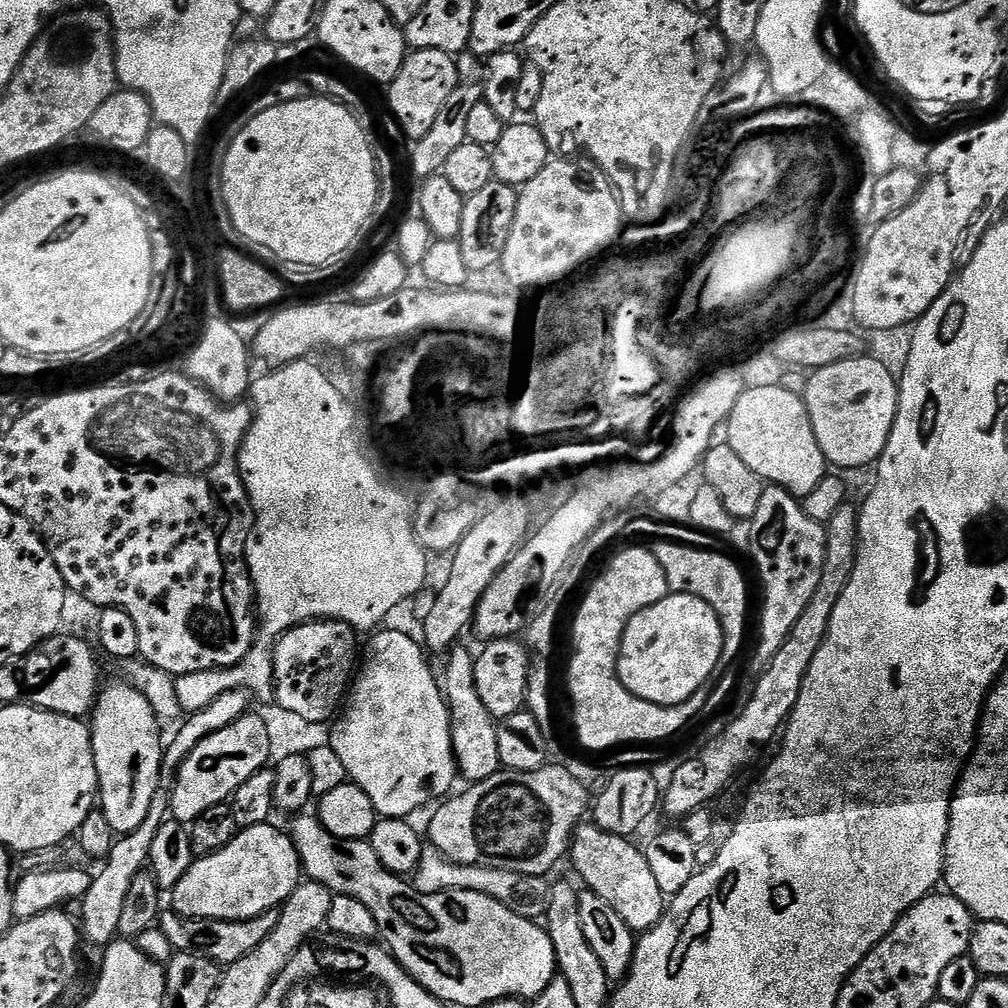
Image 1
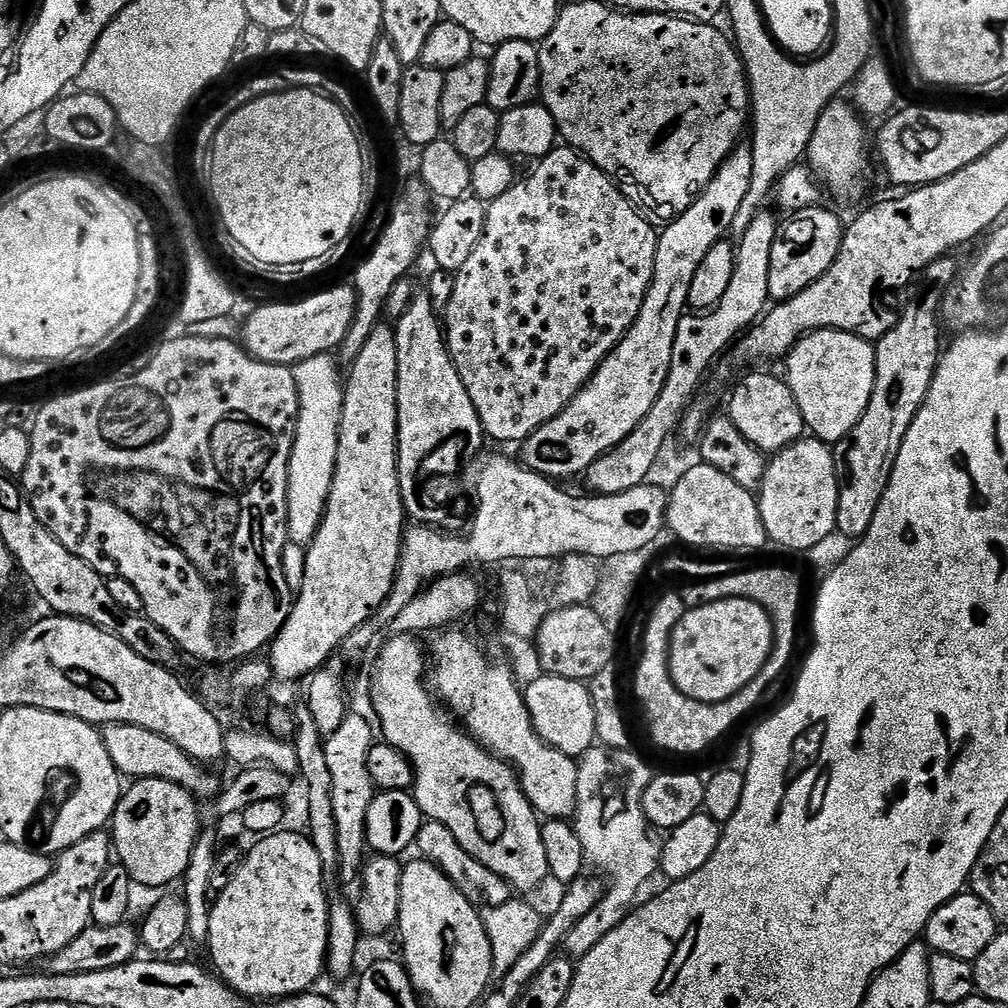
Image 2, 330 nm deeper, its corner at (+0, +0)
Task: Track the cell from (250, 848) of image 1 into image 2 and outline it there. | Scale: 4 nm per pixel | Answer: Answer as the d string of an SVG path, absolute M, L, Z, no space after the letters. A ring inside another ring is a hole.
M288 831L273 832L271 836L257 839L256 845L247 849L230 886L218 893L212 904L206 945L206 951L212 955L211 967L229 988L253 1001L267 1002L281 1000L284 996L299 996L315 989L316 979L326 972L330 895L324 889L326 877L322 861L307 835L299 836Z

